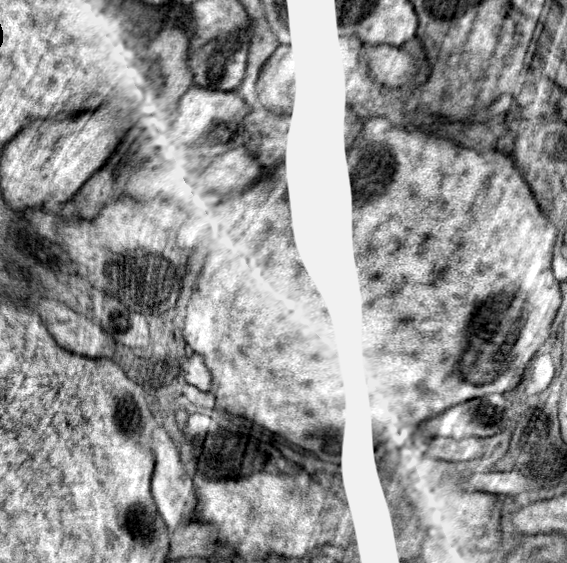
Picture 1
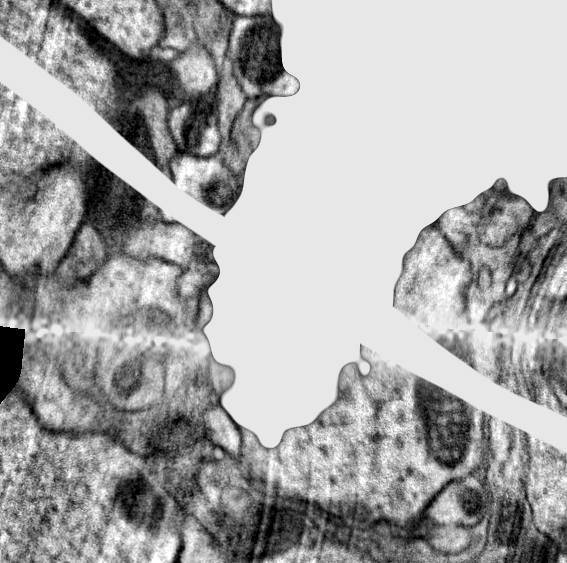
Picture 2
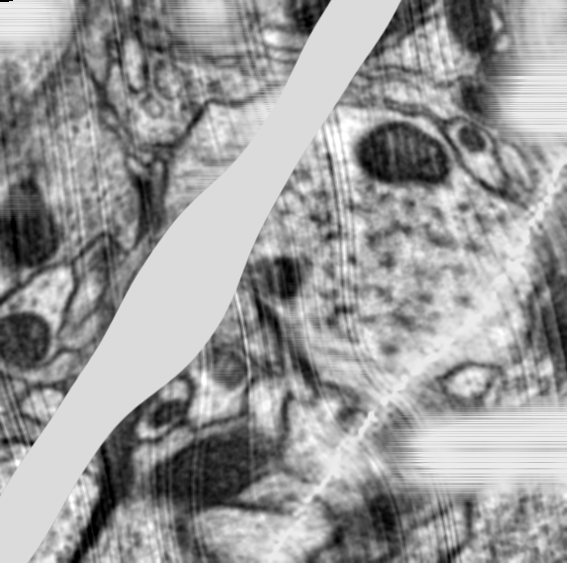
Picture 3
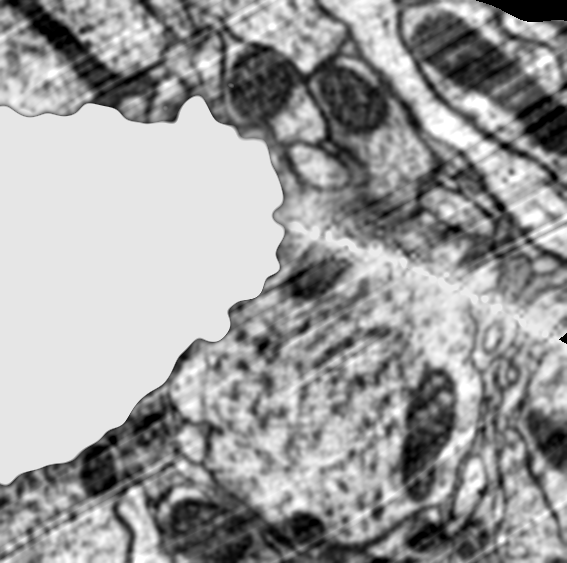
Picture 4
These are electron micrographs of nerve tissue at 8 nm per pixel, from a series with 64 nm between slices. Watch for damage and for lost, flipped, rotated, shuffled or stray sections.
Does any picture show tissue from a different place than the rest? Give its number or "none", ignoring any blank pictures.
none

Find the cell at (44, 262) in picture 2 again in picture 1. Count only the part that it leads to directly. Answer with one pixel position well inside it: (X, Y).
(46, 165)

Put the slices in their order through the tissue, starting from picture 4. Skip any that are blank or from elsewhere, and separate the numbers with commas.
4, 1, 2, 3

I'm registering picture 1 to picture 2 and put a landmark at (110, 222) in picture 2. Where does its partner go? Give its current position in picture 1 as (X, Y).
(128, 167)

